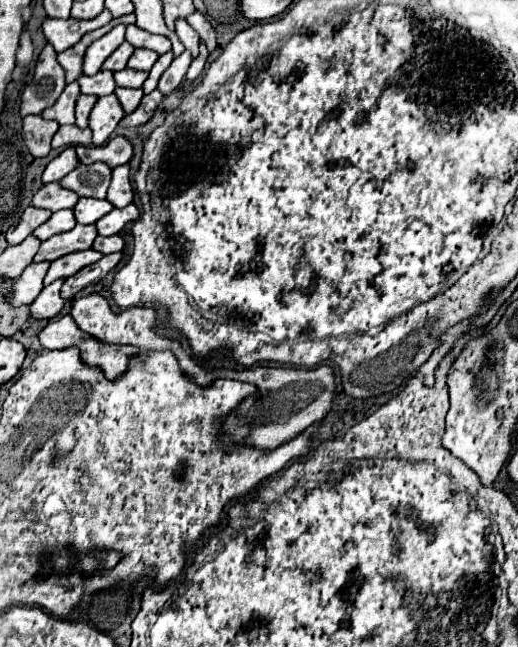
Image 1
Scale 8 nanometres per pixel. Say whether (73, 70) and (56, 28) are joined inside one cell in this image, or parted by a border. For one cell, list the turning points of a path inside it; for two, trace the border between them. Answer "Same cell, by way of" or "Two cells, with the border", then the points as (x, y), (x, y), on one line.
Two cells, with the border (59, 54), (66, 49), (72, 48), (72, 45), (76, 45), (86, 33), (104, 27), (113, 18)

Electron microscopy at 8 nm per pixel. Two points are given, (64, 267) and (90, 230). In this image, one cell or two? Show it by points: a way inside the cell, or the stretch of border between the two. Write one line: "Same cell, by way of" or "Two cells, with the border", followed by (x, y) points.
Two cells, with the border (51, 262), (54, 262), (56, 259), (59, 259), (64, 255), (68, 255), (68, 253), (75, 253), (76, 251), (85, 251), (86, 249), (92, 248)

